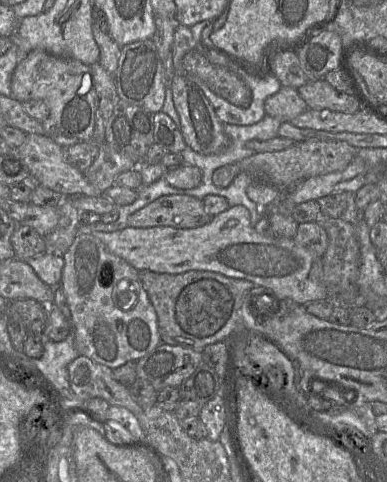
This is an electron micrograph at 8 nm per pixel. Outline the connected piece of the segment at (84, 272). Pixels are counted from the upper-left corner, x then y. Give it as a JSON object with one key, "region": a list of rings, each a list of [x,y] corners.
{"region":[[[77,232],[73,243],[62,257],[64,267],[60,286],[71,310],[75,326],[75,348],[80,355],[114,369],[128,361],[139,360],[162,343],[156,311],[137,269],[111,253],[92,232]]]}

